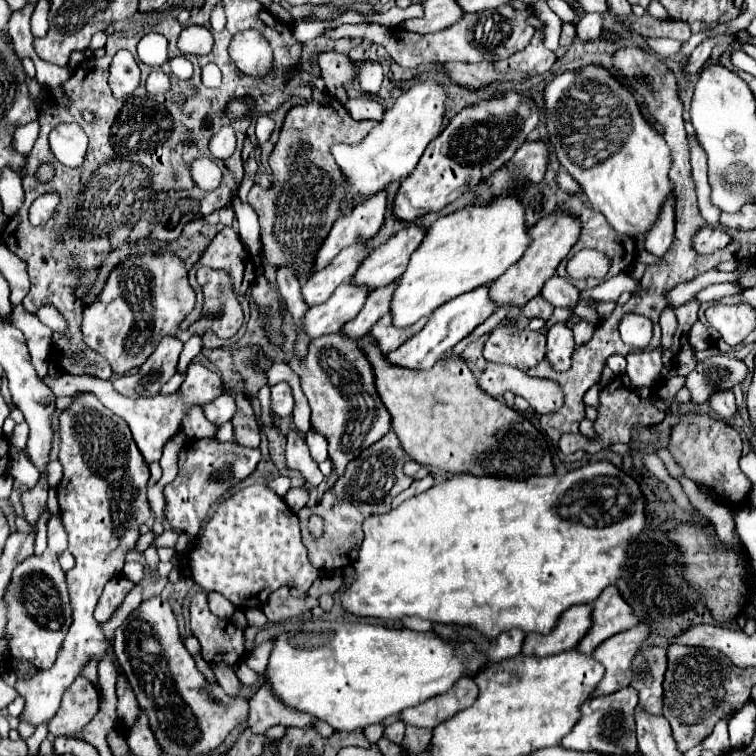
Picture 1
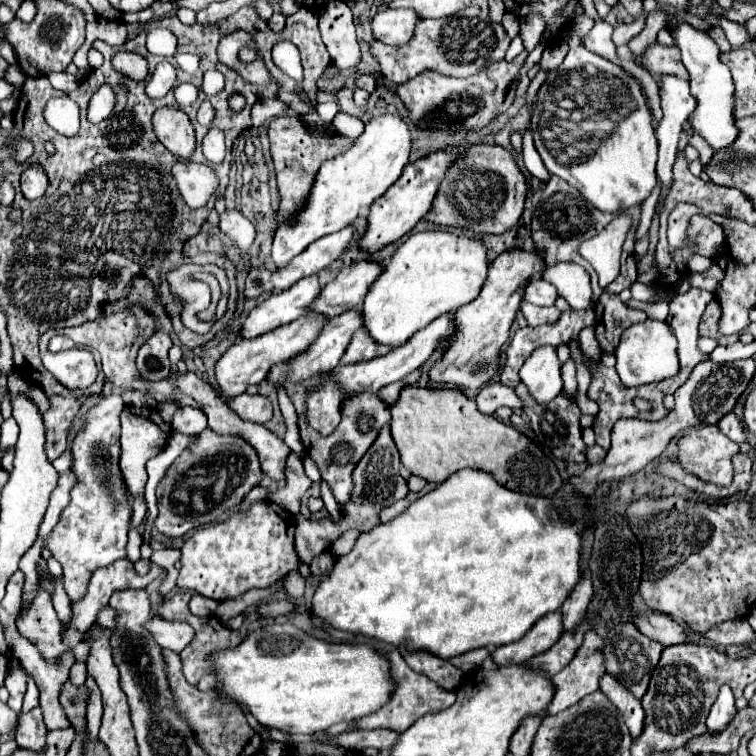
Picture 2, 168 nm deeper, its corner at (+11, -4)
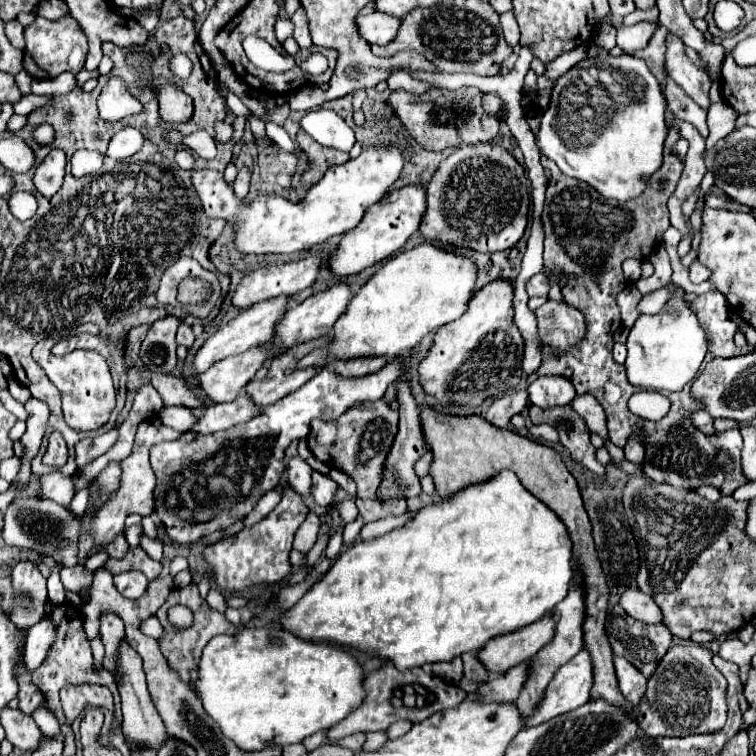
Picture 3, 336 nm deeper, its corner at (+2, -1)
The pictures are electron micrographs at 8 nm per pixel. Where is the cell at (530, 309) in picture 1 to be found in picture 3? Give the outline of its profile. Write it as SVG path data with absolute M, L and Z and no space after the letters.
M549 299L535 311L535 315L541 341L553 345L559 351L571 347L573 343L579 343L585 335L583 315L567 303Z

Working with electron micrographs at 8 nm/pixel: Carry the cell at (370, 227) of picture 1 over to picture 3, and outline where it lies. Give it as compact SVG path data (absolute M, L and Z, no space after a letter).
M307 255L305 259L299 259L299 261L293 261L293 263L283 263L283 265L265 265L265 267L259 267L251 273L247 273L241 283L237 285L237 291L233 295L233 305L237 309L247 309L259 301L265 301L269 297L277 297L277 295L293 295L293 293L299 293L303 291L305 287L311 287L321 271L321 265L323 265L323 259L319 255Z

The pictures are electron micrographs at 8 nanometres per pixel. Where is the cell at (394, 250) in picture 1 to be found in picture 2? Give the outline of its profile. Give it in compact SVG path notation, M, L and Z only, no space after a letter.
M360 260L352 266L342 268L340 274L320 290L318 298L308 306L308 312L336 318L346 310L358 310L360 300L364 300L364 294L368 292L370 284L380 276L380 272L382 266L370 260Z

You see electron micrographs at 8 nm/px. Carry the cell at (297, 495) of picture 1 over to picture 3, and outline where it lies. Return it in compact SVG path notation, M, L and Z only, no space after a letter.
M354 500L337 503L333 508L339 512L340 517L346 523L354 521L358 515L358 508Z

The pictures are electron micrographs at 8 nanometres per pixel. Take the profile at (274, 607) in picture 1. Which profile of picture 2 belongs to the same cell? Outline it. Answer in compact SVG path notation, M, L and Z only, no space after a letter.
M292 570L286 578L284 578L284 590L292 596L292 598L302 598L304 594L304 578L300 576L298 570Z

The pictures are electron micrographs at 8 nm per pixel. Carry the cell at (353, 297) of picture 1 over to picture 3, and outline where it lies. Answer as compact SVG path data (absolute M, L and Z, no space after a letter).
M263 345L253 347L241 355L217 361L199 375L199 383L211 401L233 401L269 359L271 355Z

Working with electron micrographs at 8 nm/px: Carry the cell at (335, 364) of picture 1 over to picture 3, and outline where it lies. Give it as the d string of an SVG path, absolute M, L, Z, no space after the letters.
M383 399L375 403L363 403L359 407L351 407L349 415L341 415L335 421L313 419L307 443L321 463L347 473L355 481L357 497L375 499L381 483L383 461L397 433L397 419L397 411L393 411Z

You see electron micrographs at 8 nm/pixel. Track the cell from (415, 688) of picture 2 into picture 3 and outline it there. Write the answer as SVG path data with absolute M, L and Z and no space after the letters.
M385 661L377 671L371 671L367 675L365 687L369 689L365 703L357 711L353 711L347 719L343 719L341 723L333 725L327 731L329 741L337 741L337 739L353 735L357 731L363 731L363 733L383 731L399 719L419 723L437 711L457 707L467 697L467 693L461 687L447 683L441 677L427 675L425 671L421 671L421 667L415 667L413 671L397 671L397 667L393 667L391 663L385 663Z

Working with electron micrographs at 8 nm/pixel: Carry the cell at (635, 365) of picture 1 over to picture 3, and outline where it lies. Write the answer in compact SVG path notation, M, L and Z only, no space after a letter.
M677 289L675 299L657 315L641 315L627 337L627 379L631 385L647 391L681 391L693 381L707 353L707 335L697 323L697 317L683 301L685 291Z

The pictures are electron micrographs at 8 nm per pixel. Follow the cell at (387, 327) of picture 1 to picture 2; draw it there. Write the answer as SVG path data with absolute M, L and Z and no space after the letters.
M358 328L346 348L346 352L342 354L340 362L342 364L358 364L362 360L372 360L376 358L376 350L378 344L372 342L372 338L368 338L368 332L364 328Z

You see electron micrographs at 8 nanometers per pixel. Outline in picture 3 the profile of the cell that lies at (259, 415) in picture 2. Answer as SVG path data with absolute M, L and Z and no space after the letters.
M241 393L235 401L209 405L207 411L199 417L199 423L191 431L209 435L209 433L223 431L233 425L245 423L245 421L253 419L253 415L261 415L261 411L263 409L259 409L257 403L253 403L253 399L249 399L249 395Z

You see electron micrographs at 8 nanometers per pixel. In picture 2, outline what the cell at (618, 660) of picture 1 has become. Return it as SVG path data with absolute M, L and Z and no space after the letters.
M588 630L584 634L584 642L578 648L576 656L570 664L560 670L560 674L552 676L554 698L548 704L548 714L558 714L568 706L576 704L586 694L592 694L598 688L600 676L606 672L602 660L602 638Z

